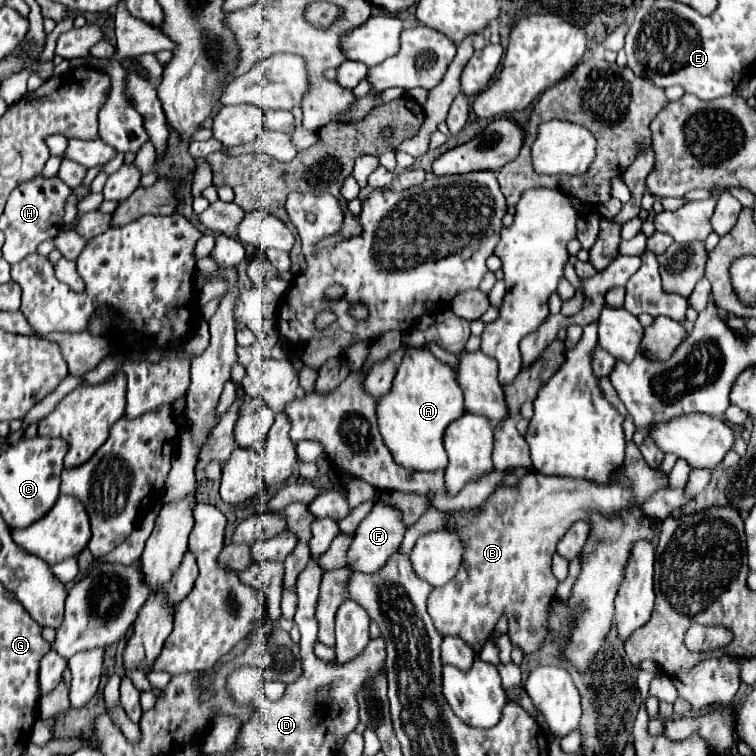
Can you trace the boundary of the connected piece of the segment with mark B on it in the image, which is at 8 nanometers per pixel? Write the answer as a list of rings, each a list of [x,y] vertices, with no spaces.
[[[634,443],[626,445],[626,459],[620,469],[614,471],[608,483],[594,483],[588,479],[572,479],[572,477],[548,477],[540,475],[536,471],[528,473],[520,479],[520,485],[516,489],[504,487],[502,483],[496,485],[494,493],[484,503],[482,511],[454,511],[450,527],[460,533],[460,537],[466,543],[466,553],[462,559],[462,565],[452,581],[448,581],[444,587],[434,589],[428,597],[428,613],[436,625],[436,629],[442,635],[452,635],[464,639],[474,651],[480,651],[482,645],[488,641],[494,625],[498,623],[500,615],[508,615],[508,637],[514,641],[524,653],[532,653],[540,647],[540,643],[546,639],[546,615],[548,605],[552,601],[552,595],[556,593],[558,579],[552,575],[550,561],[556,553],[556,543],[560,537],[568,531],[572,523],[578,519],[590,521],[590,511],[602,513],[604,517],[614,517],[624,509],[642,507],[646,499],[656,495],[662,489],[670,489],[668,473],[656,471],[646,465],[646,461],[640,455],[640,449]]]

